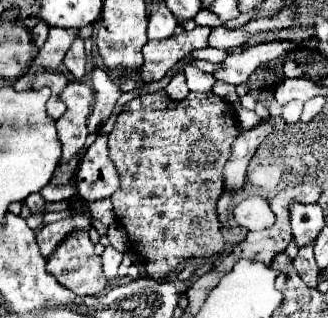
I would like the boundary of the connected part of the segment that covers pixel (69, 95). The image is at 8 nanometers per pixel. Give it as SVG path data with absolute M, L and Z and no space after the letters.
M69 83L65 91L61 93L67 111L61 119L57 119L59 137L63 139L63 153L61 163L71 161L85 145L85 139L89 135L87 131L87 117L91 115L91 107L95 103L93 89L85 83Z

